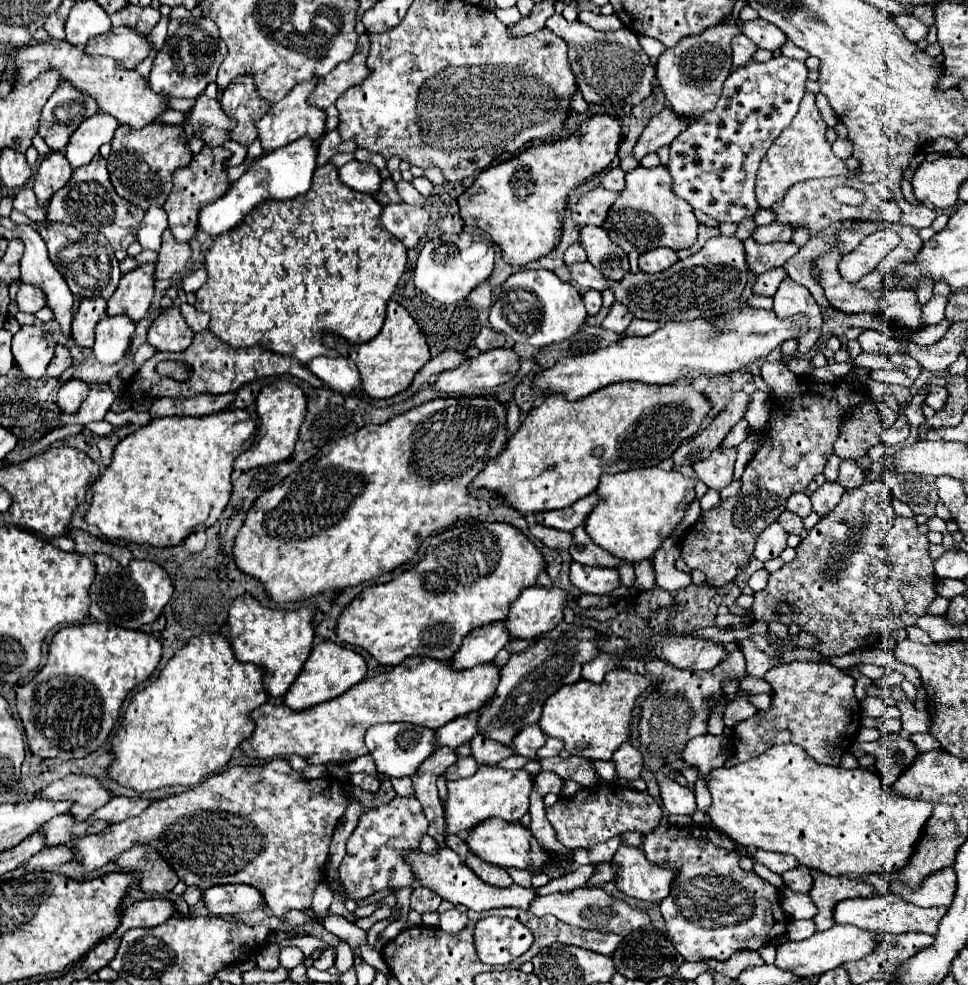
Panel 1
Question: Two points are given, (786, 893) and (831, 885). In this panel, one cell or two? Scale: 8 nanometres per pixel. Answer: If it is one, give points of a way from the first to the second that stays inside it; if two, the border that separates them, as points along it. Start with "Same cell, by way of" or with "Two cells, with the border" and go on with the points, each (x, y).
Two cells, with the border (809, 893), (810, 899), (813, 900), (815, 906), (817, 906), (818, 908), (817, 915), (812, 919)

